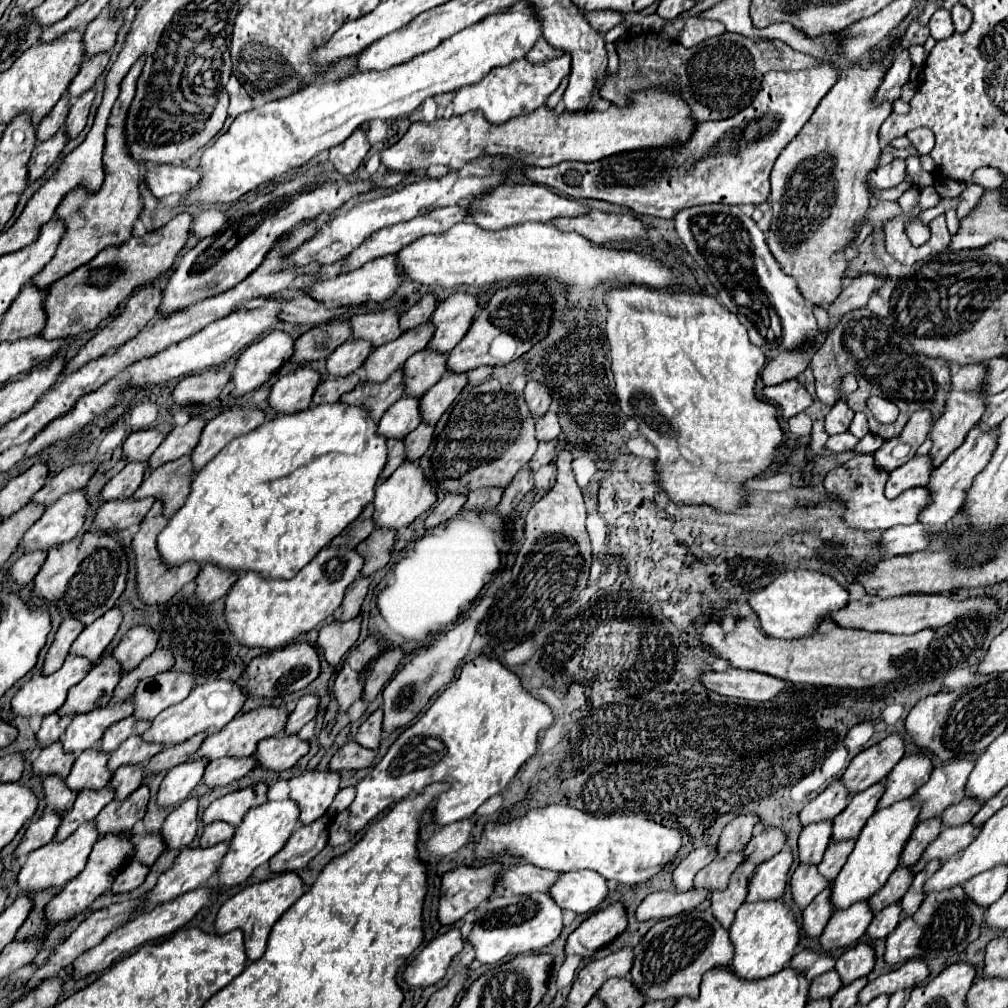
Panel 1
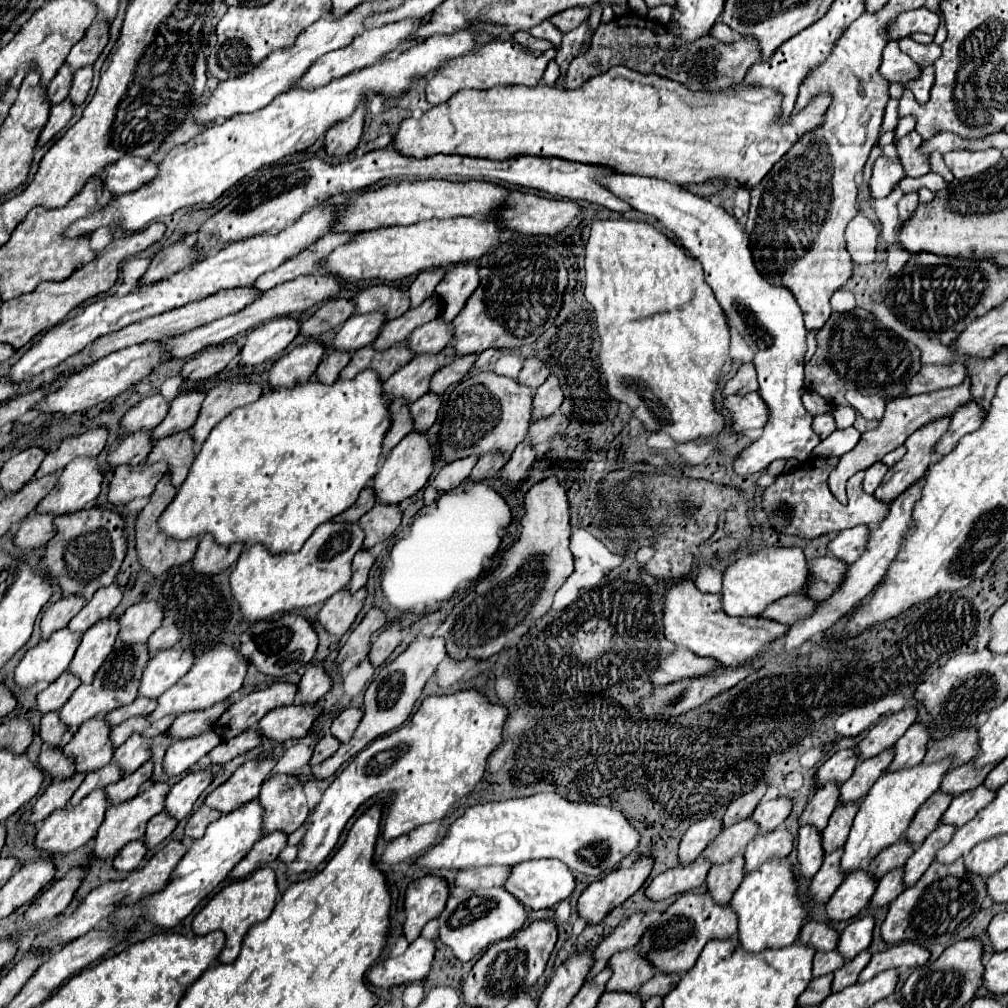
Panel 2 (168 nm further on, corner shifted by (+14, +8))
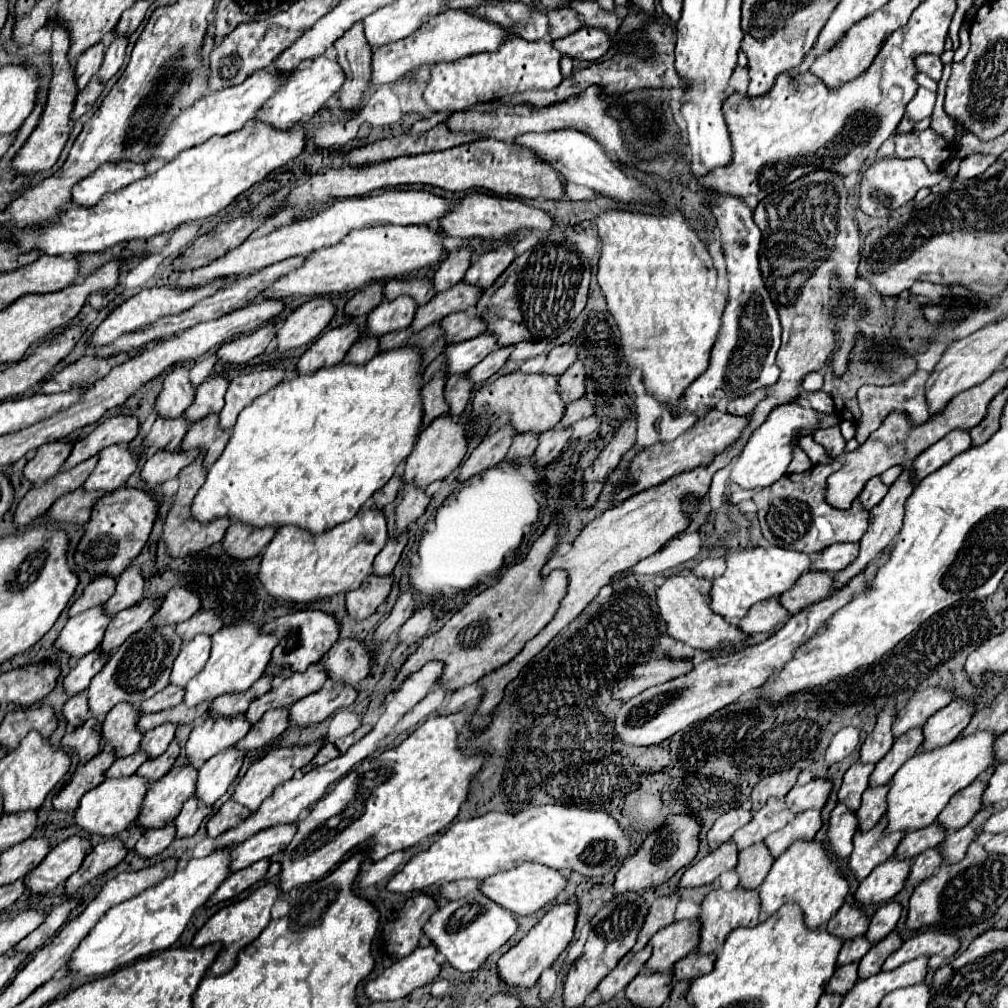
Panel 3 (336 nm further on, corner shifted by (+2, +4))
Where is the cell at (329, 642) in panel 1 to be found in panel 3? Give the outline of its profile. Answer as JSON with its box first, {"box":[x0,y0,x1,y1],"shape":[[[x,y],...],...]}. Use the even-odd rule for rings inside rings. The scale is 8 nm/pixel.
{"box":[346,573,392,621],"shape":[[[370,573],[362,587],[346,593],[346,609],[348,615],[356,621],[370,617],[378,605],[382,605],[392,589],[392,575],[376,575]]]}

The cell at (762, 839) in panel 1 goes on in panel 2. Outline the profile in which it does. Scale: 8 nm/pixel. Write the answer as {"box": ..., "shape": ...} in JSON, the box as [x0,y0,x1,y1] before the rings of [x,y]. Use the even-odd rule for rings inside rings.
{"box":[752,797,792,833],"shape":[[[786,797],[764,801],[754,809],[752,821],[760,827],[760,833],[768,833],[774,831],[780,823],[784,823],[784,819],[790,815],[790,809],[792,803]]]}

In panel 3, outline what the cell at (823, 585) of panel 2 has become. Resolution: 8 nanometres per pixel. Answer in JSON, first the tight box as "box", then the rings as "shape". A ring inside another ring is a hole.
{"box":[778,571,832,613],"shape":[[[808,571],[800,575],[800,579],[782,595],[778,595],[778,603],[786,607],[790,613],[796,613],[798,609],[804,609],[808,605],[814,605],[832,591],[832,575],[820,573],[820,571]]]}

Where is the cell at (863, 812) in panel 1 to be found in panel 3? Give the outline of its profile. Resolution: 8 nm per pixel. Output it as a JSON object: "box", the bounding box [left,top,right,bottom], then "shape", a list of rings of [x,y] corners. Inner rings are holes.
{"box":[870,727,924,787],"shape":[[[914,727],[912,731],[908,731],[902,737],[898,737],[894,741],[892,749],[876,763],[876,769],[870,775],[870,785],[878,787],[878,785],[890,783],[890,779],[894,777],[894,773],[920,749],[922,741],[924,741],[922,727]]]}

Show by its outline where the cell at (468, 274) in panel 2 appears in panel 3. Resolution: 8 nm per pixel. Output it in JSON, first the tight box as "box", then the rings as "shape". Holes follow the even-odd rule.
{"box":[464,245,516,289],"shape":[[[502,245],[494,251],[482,253],[480,259],[472,263],[472,267],[466,271],[464,281],[488,289],[498,279],[498,275],[506,271],[506,267],[514,261],[514,257],[516,257],[516,249],[512,245]]]}

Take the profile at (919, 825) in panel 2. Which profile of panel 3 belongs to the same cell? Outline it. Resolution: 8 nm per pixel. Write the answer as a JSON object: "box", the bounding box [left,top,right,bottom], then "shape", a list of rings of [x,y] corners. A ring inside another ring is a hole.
{"box":[938,779,986,831],"shape":[[[976,779],[974,783],[958,791],[958,795],[954,795],[944,807],[944,811],[938,815],[938,821],[950,831],[968,825],[972,817],[982,809],[982,791],[986,791],[986,787],[986,781]]]}

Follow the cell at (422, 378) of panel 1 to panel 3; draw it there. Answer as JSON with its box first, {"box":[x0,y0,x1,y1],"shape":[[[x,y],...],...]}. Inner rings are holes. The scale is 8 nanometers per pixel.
{"box":[440,311,486,343],"shape":[[[458,311],[458,313],[450,313],[446,315],[440,323],[446,331],[446,341],[448,343],[460,343],[466,339],[472,339],[480,333],[486,331],[486,323],[482,323],[484,319],[478,317],[474,311]]]}

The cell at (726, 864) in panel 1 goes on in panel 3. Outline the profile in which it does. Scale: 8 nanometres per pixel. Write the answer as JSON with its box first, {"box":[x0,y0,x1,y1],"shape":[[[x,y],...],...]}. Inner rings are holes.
{"box":[732,799,794,851],"shape":[[[768,799],[768,803],[760,811],[756,811],[754,819],[746,825],[746,831],[740,829],[738,833],[734,833],[732,841],[742,851],[754,843],[764,841],[766,835],[782,829],[792,817],[794,813],[788,809],[784,799]]]}

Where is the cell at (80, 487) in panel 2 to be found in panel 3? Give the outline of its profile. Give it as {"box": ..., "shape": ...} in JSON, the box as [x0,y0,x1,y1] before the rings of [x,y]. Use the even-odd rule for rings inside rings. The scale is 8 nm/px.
{"box":[84,445,140,493],"shape":[[[112,445],[100,451],[100,461],[94,473],[86,479],[84,489],[110,493],[118,487],[124,487],[128,477],[136,471],[140,455],[130,451],[126,445]]]}

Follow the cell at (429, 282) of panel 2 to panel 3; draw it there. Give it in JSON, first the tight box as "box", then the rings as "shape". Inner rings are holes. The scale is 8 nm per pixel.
{"box":[434,247,472,291],"shape":[[[460,247],[456,253],[450,253],[442,261],[440,269],[436,271],[436,277],[434,277],[436,291],[446,291],[454,283],[462,281],[470,263],[472,263],[472,249],[470,247]]]}

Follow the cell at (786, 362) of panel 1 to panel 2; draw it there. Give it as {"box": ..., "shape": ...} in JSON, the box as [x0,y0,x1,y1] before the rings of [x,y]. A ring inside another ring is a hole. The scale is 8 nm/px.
{"box":[724,363,758,397],"shape":[[[744,363],[736,375],[726,383],[724,387],[724,397],[734,395],[734,393],[748,393],[758,389],[758,377],[756,377],[756,367],[754,363]]]}

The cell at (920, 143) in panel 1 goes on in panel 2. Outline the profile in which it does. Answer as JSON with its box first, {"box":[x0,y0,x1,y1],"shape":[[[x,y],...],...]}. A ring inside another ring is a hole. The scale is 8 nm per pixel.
{"box":[896,131,930,177],"shape":[[[916,131],[904,135],[896,143],[899,160],[908,177],[922,177],[922,175],[926,175],[930,171],[929,154],[923,154],[918,151],[920,143],[922,143],[922,137]]]}

